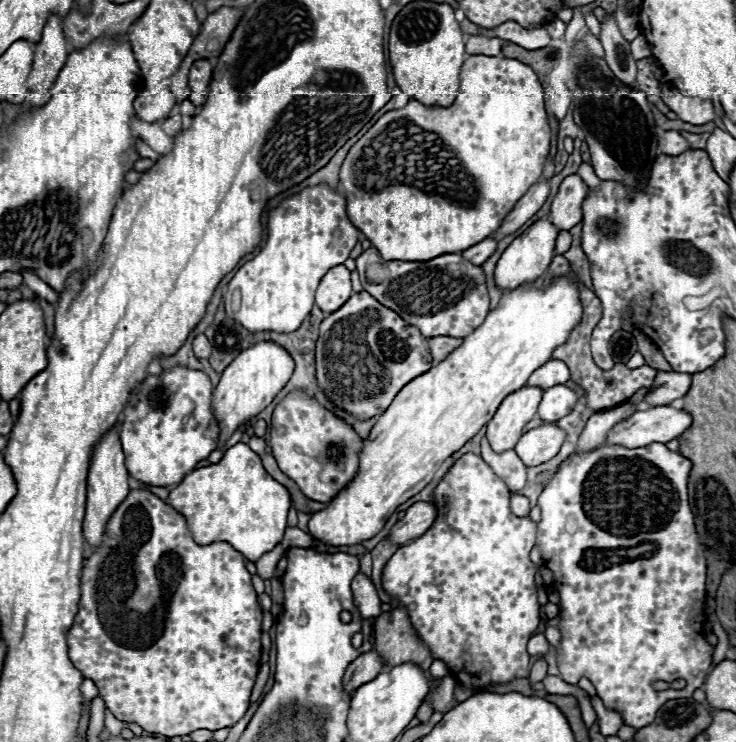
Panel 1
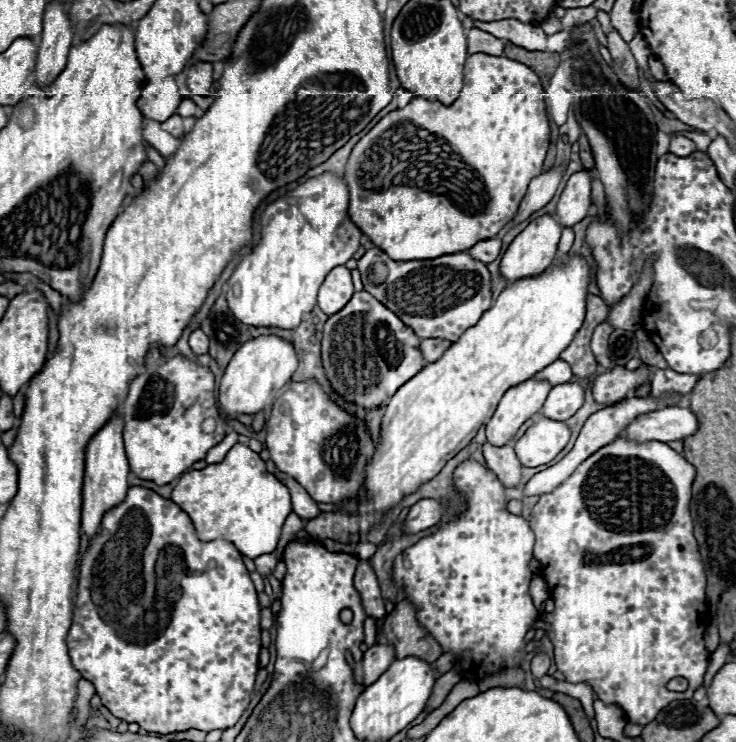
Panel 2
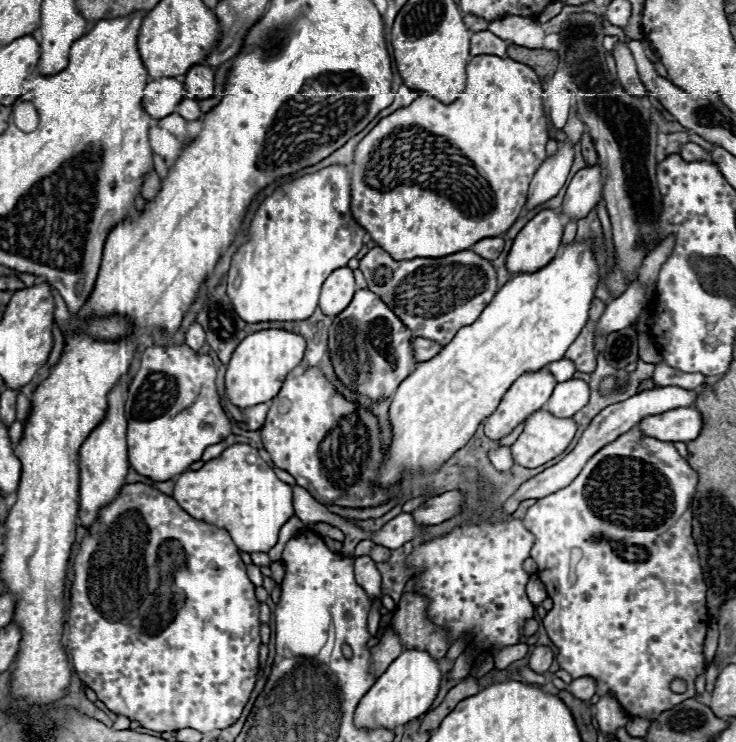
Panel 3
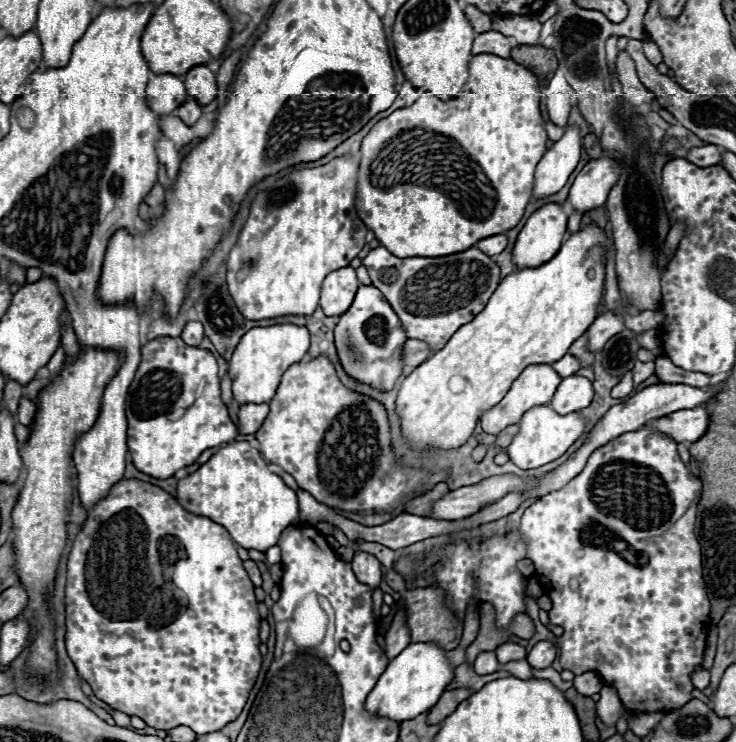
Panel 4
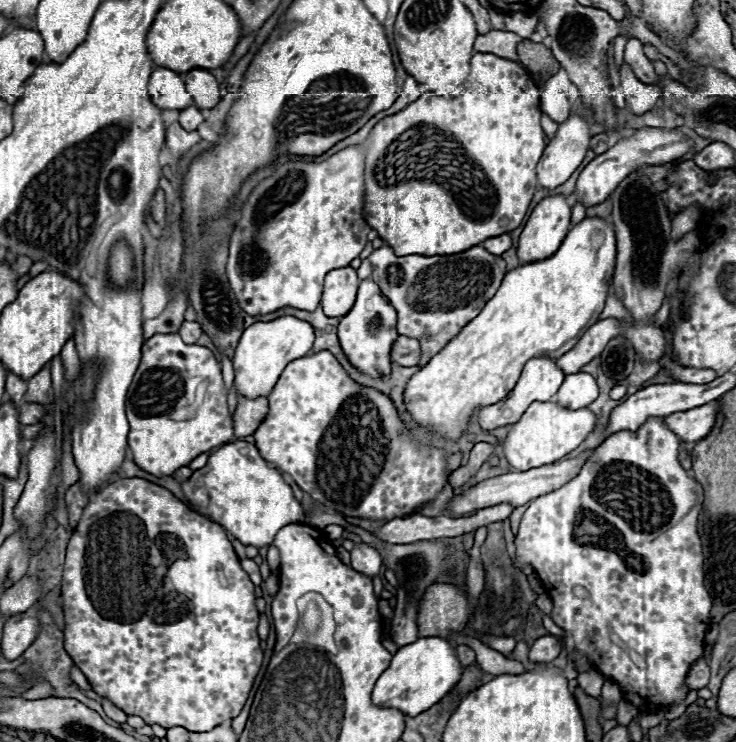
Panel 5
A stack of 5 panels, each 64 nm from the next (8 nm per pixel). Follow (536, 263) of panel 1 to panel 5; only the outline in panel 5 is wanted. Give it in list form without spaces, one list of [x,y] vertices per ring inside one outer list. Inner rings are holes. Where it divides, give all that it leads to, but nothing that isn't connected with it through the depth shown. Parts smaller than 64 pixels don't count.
[[[556,194],[544,198],[530,214],[518,242],[520,262],[536,262],[536,258],[548,258],[556,252],[556,246],[568,234],[572,208],[566,202],[566,196]]]

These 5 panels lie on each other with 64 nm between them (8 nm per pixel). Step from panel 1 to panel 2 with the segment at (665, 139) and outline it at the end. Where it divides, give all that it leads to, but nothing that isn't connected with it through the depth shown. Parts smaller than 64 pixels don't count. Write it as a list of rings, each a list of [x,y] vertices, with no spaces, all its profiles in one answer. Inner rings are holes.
[[[674,136],[672,142],[670,142],[670,152],[676,154],[676,156],[690,156],[690,154],[694,154],[696,150],[698,150],[696,144],[694,144],[692,140],[684,138],[684,136]]]

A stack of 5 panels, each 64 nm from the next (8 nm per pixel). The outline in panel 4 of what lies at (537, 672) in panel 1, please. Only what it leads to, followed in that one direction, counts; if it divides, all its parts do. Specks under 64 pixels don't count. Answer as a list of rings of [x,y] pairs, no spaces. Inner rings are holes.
[[[540,640],[540,642],[536,642],[534,648],[528,652],[526,660],[528,660],[530,666],[534,666],[534,668],[548,668],[548,666],[554,662],[556,652],[558,652],[558,648],[556,648],[554,642],[550,642],[550,640]]]

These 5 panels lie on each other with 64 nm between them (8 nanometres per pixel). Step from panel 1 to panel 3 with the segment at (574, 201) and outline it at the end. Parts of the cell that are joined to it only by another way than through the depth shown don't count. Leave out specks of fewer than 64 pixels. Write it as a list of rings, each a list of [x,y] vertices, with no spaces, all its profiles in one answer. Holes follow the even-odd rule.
[[[594,164],[582,168],[580,172],[576,172],[566,190],[562,212],[572,220],[584,218],[602,200],[602,190],[604,190],[602,166]]]

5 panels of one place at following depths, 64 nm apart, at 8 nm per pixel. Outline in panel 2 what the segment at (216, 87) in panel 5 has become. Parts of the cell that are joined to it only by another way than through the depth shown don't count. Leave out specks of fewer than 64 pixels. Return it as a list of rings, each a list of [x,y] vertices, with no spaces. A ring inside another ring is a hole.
[[[196,62],[188,70],[188,92],[190,94],[206,94],[210,92],[214,80],[212,80],[212,64],[208,62]]]

